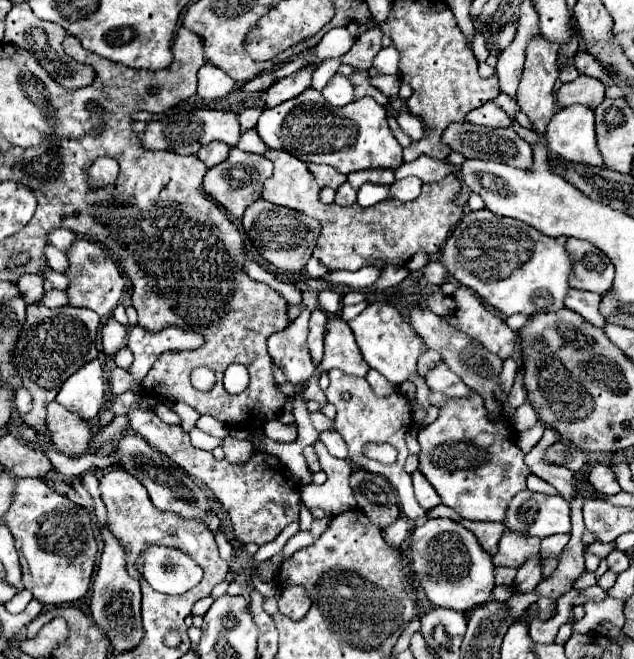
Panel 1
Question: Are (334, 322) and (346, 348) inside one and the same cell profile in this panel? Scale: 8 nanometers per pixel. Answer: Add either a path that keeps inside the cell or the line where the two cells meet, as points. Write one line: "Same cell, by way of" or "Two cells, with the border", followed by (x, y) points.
Same cell, by way of (337, 336)

